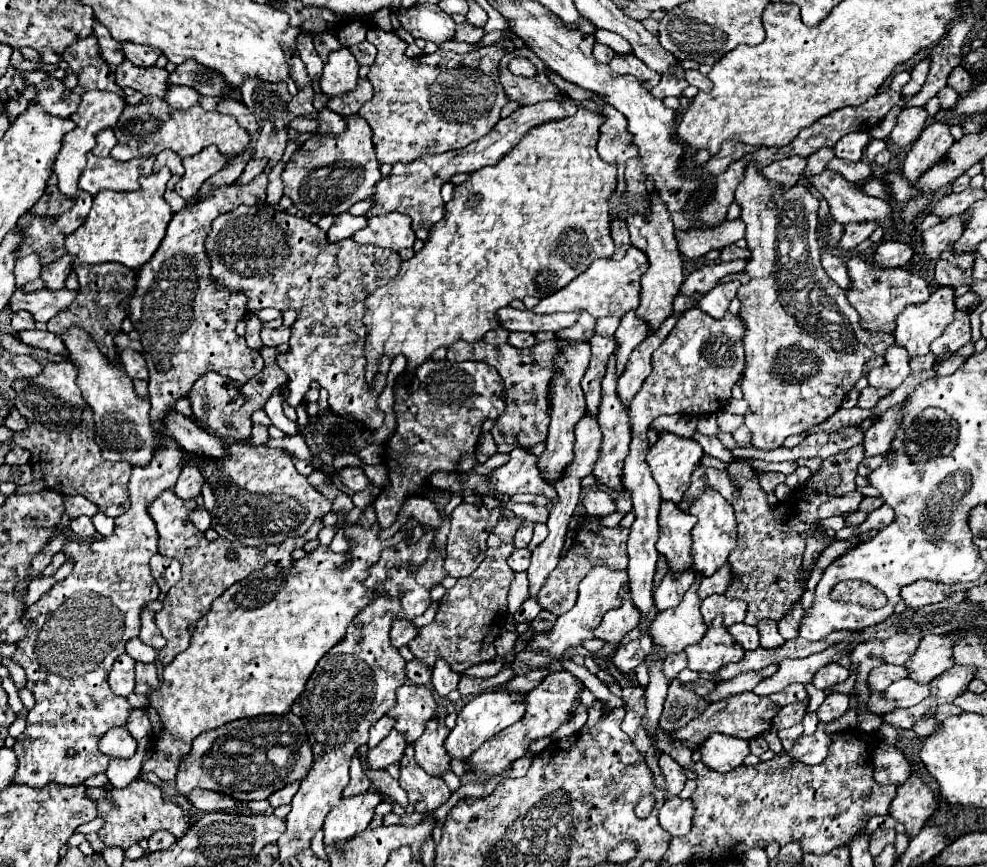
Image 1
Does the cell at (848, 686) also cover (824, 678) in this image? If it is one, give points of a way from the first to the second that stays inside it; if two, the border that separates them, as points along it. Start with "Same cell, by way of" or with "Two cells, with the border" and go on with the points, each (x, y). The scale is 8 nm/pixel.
Two cells, with the border (825, 691), (829, 688), (834, 687), (837, 684), (843, 683), (849, 677), (850, 671)

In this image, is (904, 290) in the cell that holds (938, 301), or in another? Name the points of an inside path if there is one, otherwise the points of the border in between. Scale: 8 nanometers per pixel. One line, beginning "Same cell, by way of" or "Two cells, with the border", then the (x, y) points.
Two cells, with the border (893, 333), (896, 328), (897, 316), (900, 316), (901, 312), (909, 306), (927, 302), (932, 292)

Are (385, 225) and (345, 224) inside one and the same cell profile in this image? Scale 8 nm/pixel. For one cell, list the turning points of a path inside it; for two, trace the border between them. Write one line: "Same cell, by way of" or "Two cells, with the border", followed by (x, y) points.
Two cells, with the border (352, 238), (355, 232), (358, 232), (359, 230), (366, 228), (368, 219)

